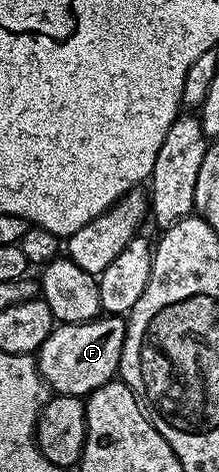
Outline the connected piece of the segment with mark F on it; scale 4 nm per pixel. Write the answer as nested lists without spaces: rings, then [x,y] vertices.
[[[98,316],[91,322],[67,322],[54,325],[53,331],[35,351],[37,371],[53,394],[87,396],[95,388],[114,381],[121,369],[126,319]]]

